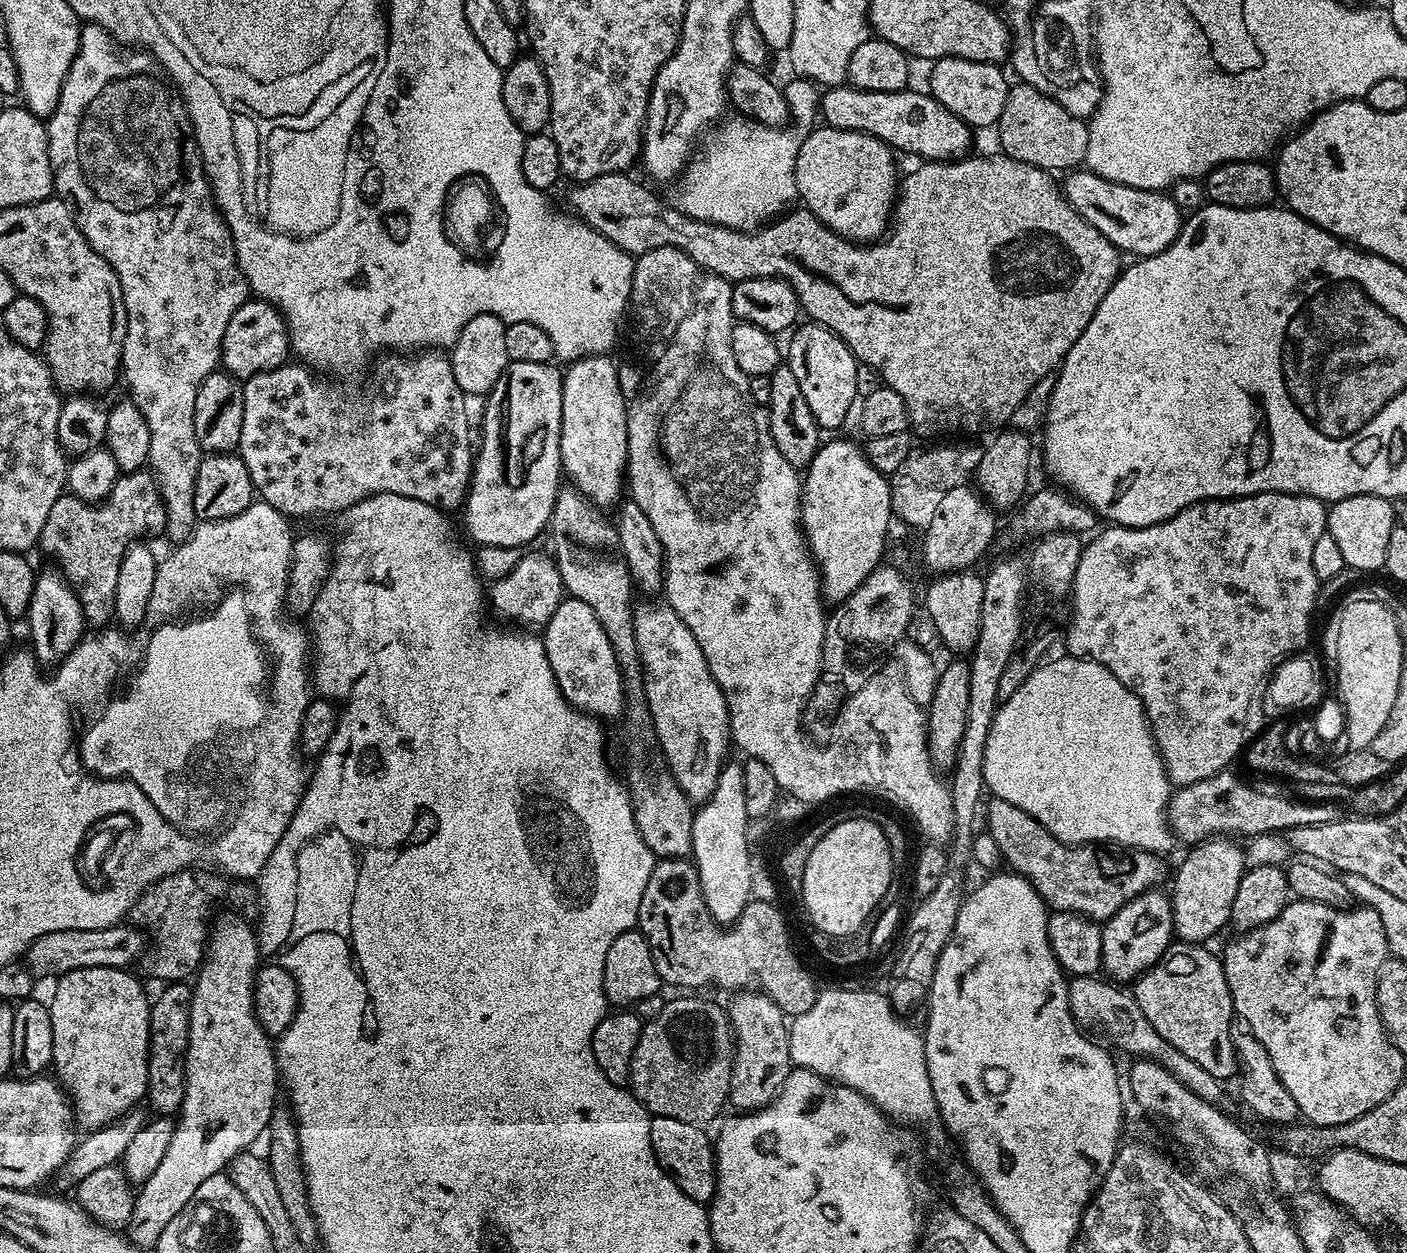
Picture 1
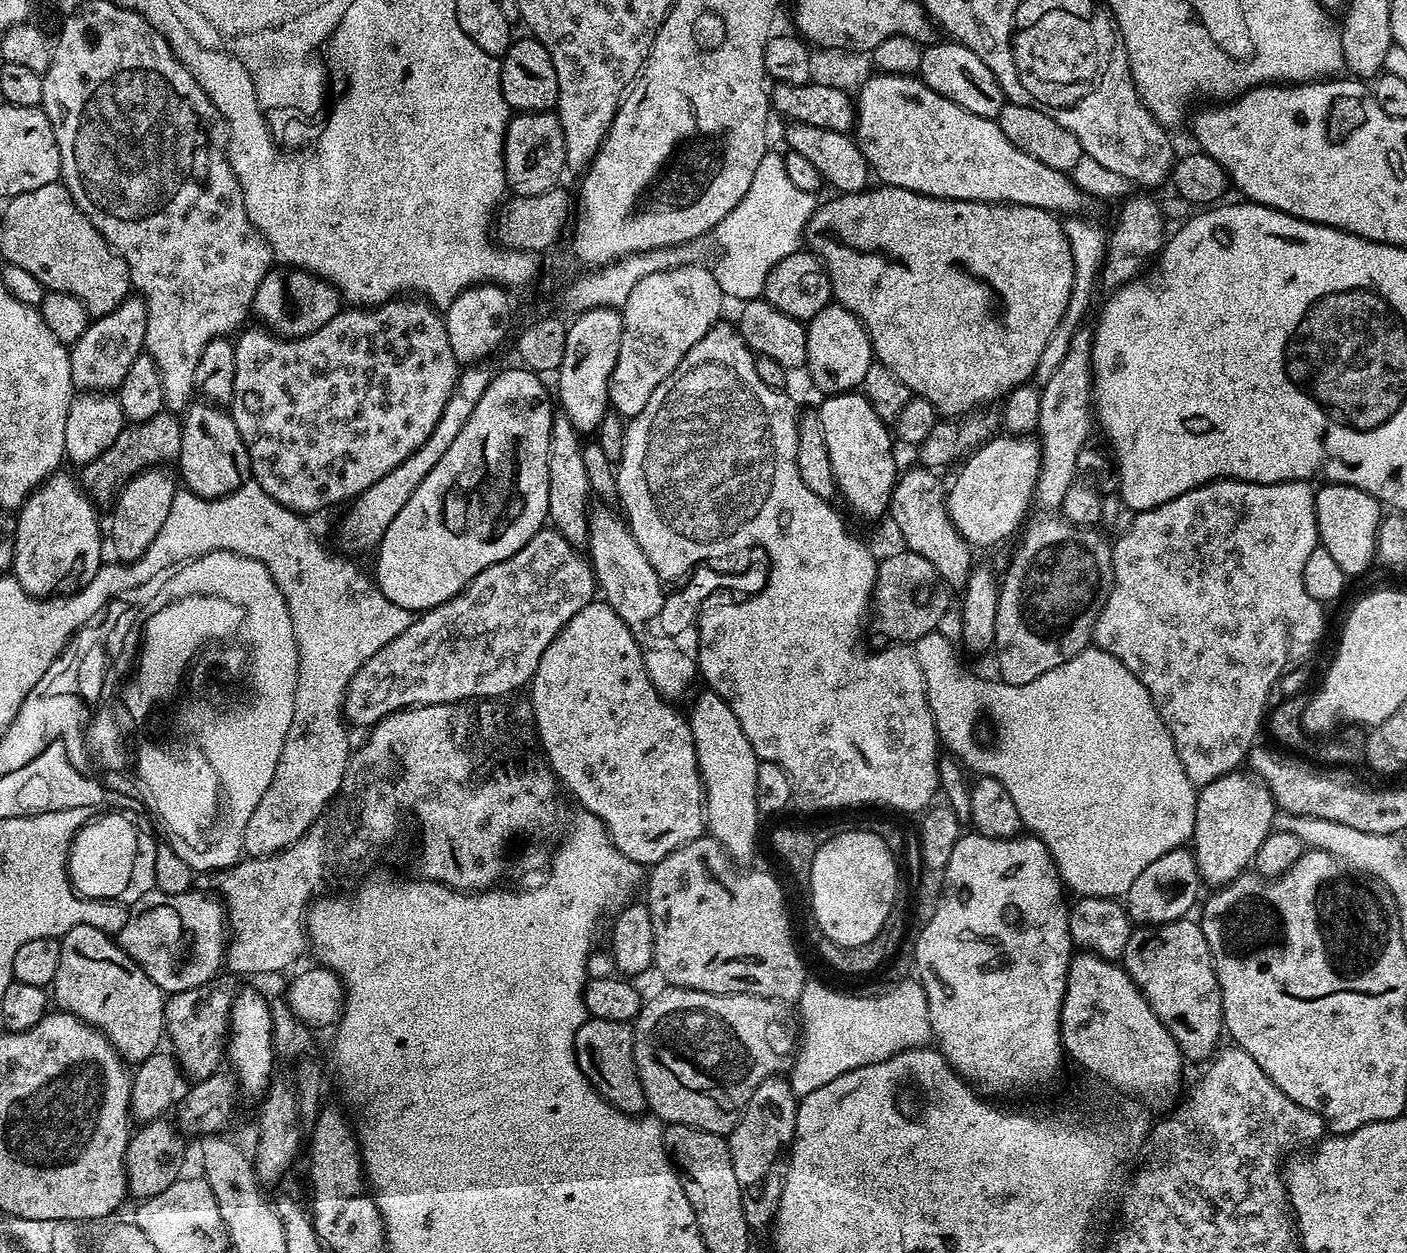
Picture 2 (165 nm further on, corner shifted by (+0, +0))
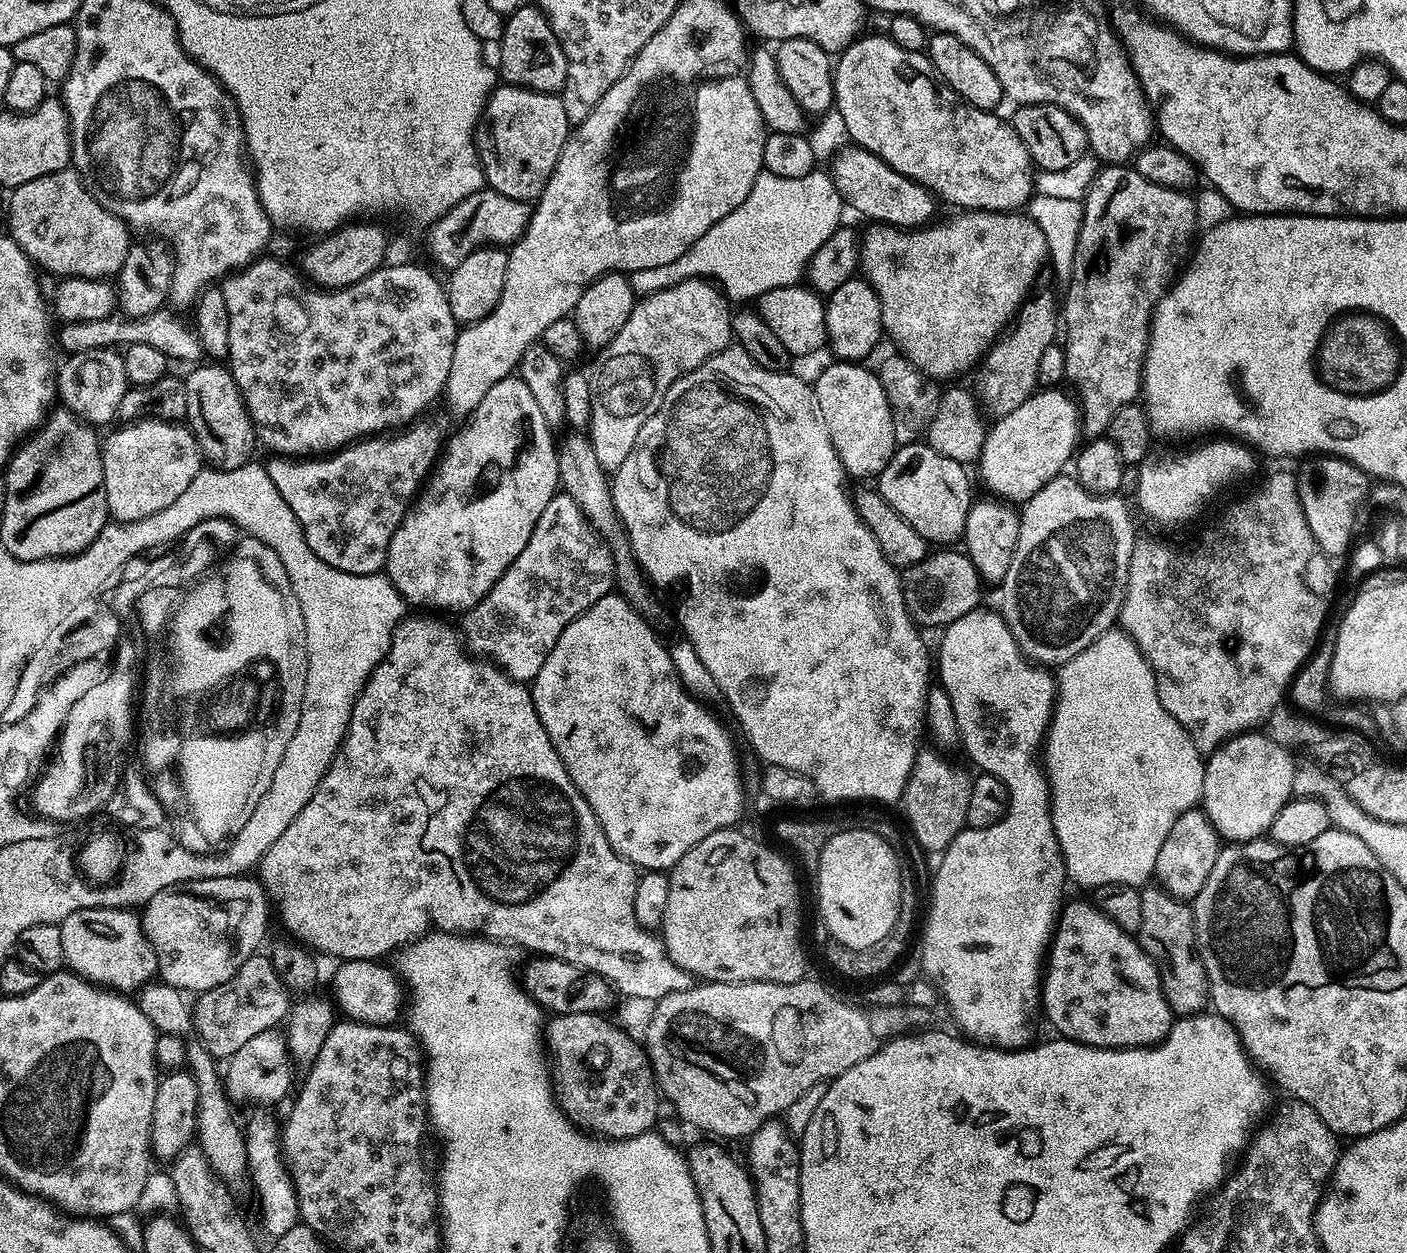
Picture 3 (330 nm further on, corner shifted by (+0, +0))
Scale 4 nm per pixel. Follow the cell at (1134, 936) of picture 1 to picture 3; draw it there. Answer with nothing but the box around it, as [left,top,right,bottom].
[1155,807,1222,902]

